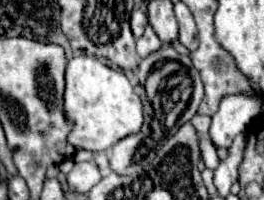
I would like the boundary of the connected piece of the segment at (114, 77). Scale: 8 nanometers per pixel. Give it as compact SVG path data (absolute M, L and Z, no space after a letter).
M77 55L67 61L65 67L65 93L63 93L65 117L73 123L67 141L75 149L105 151L119 139L139 131L143 125L143 105L133 91L123 71L111 69L91 55Z

